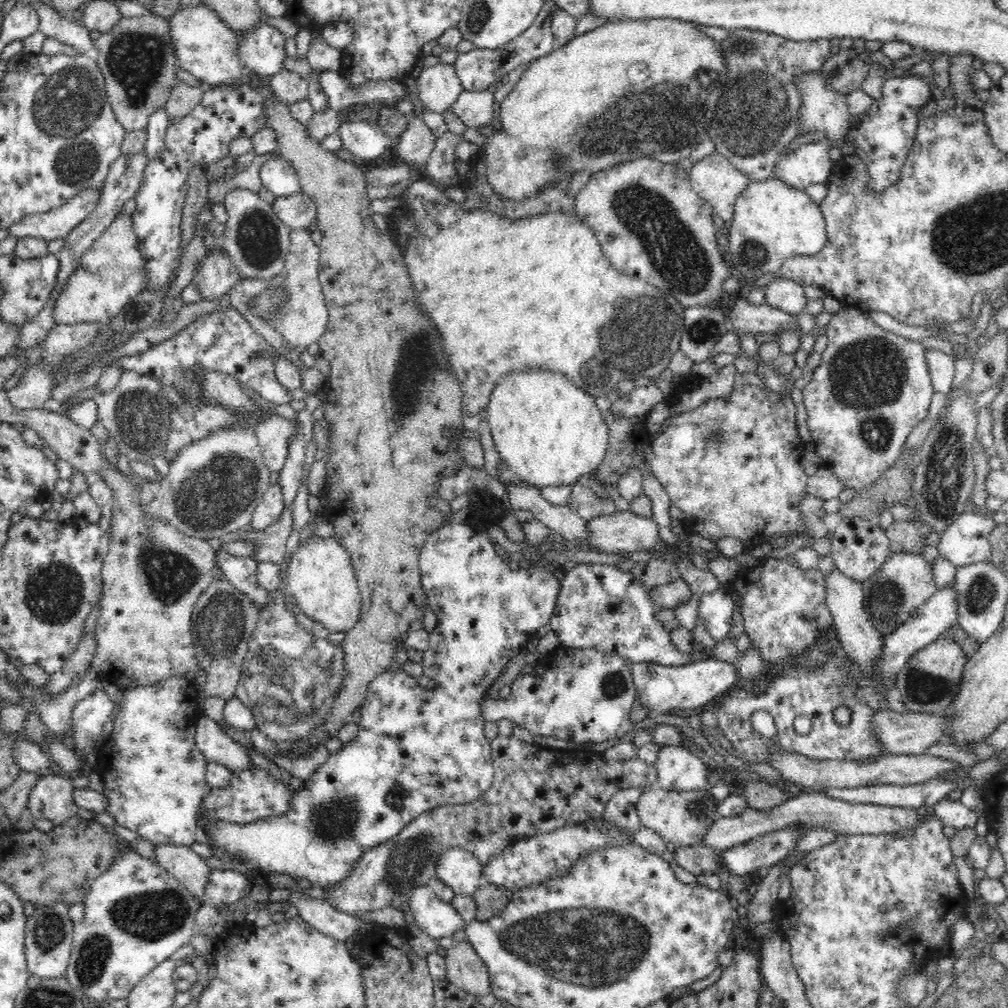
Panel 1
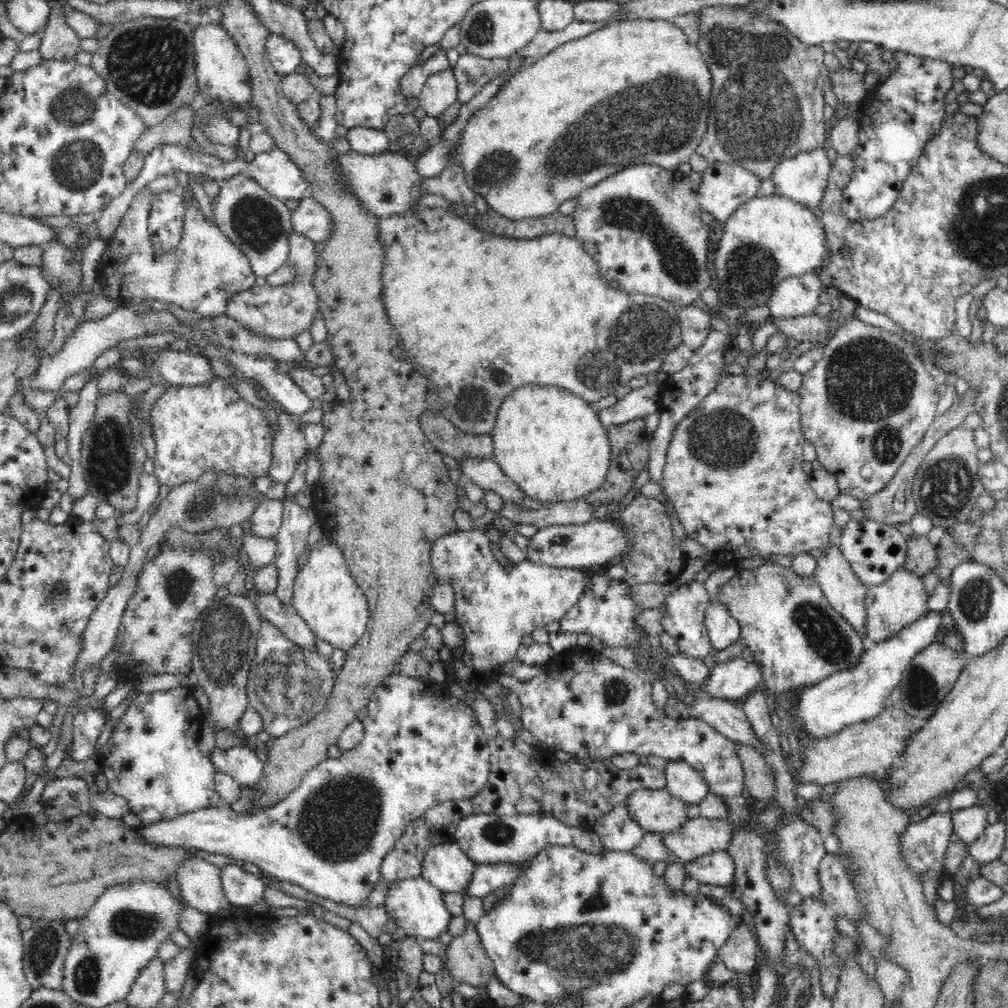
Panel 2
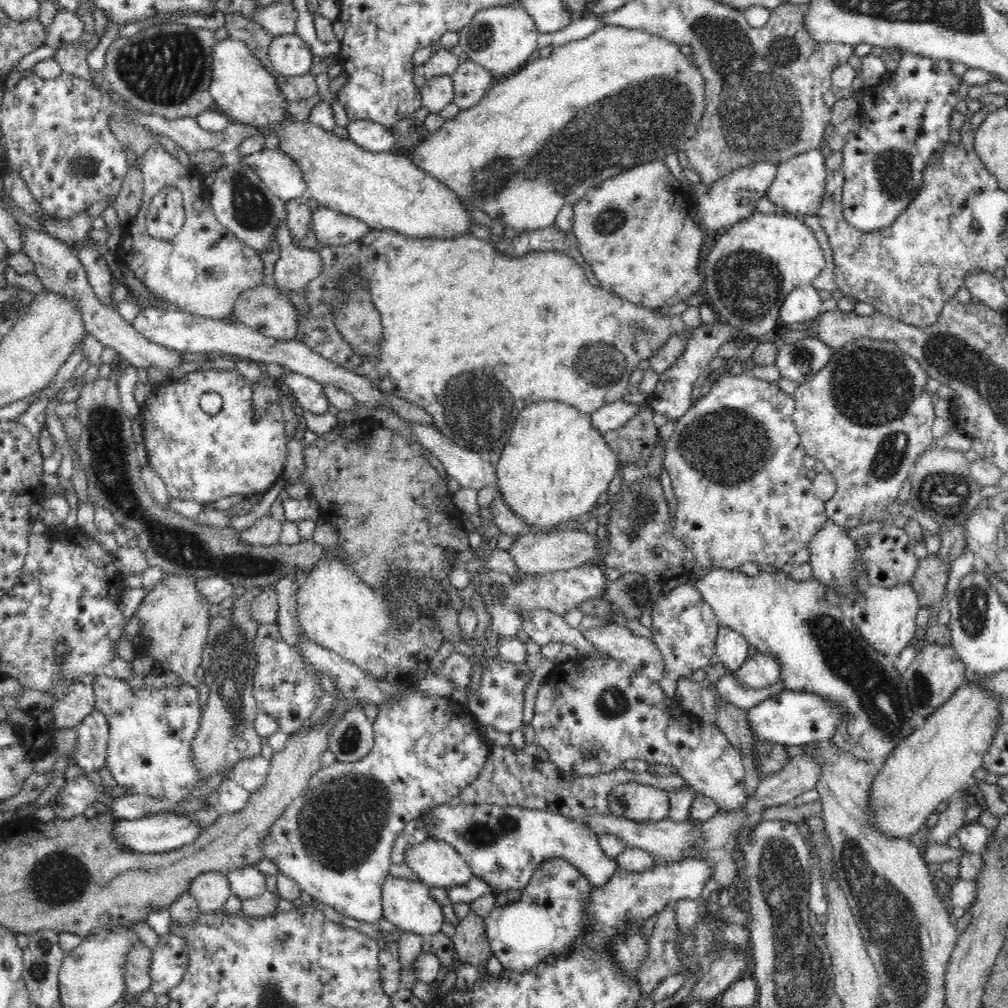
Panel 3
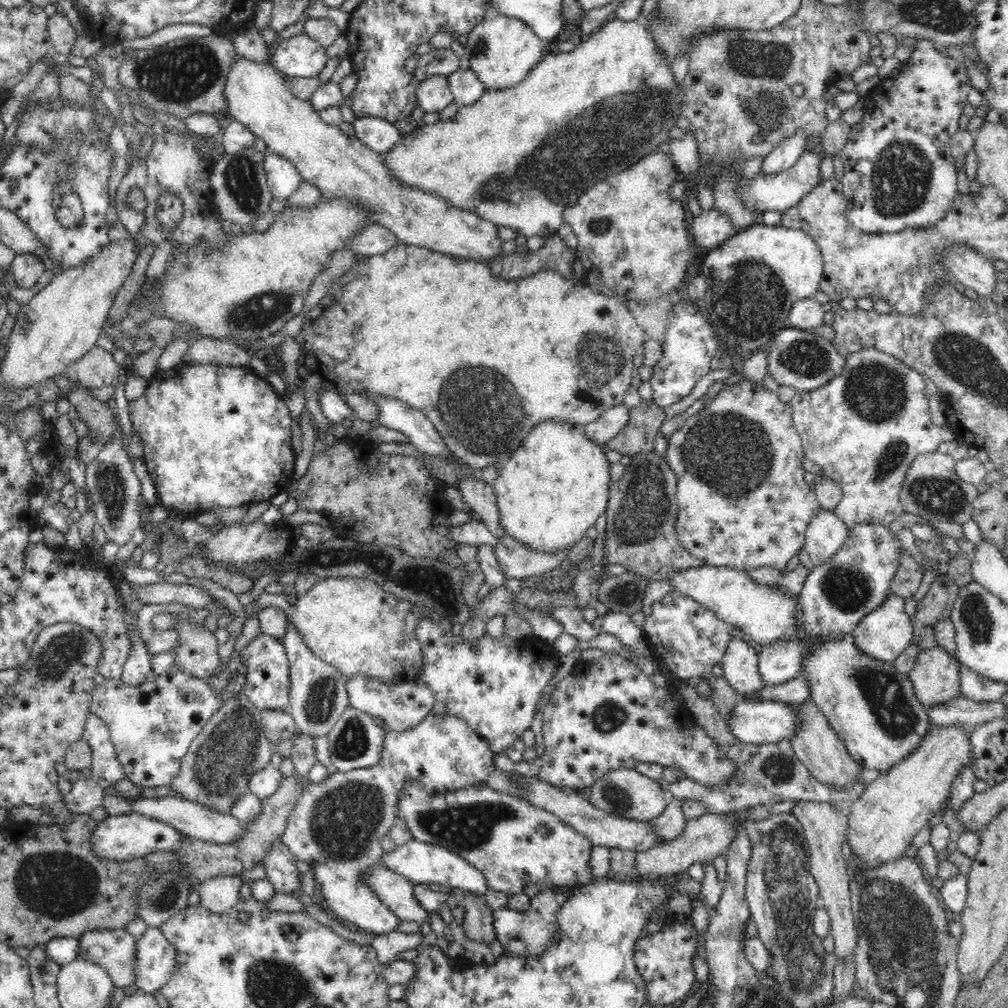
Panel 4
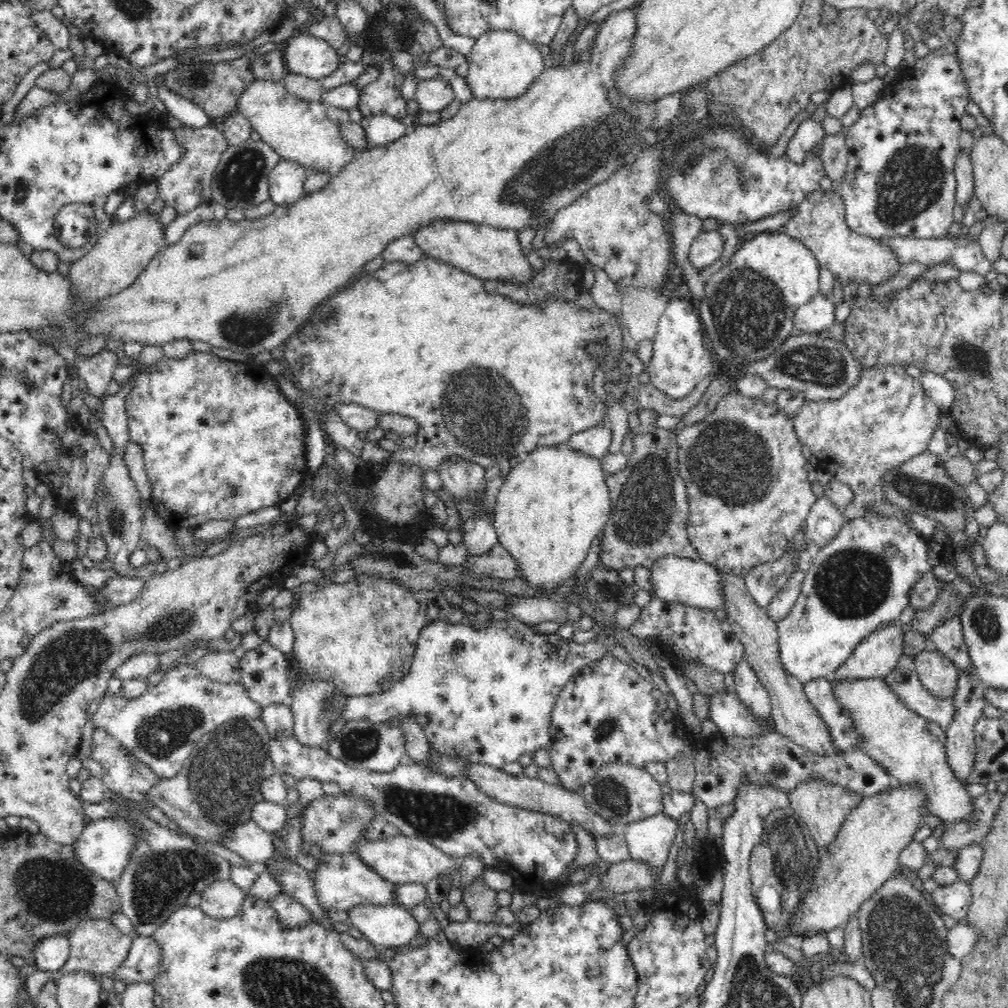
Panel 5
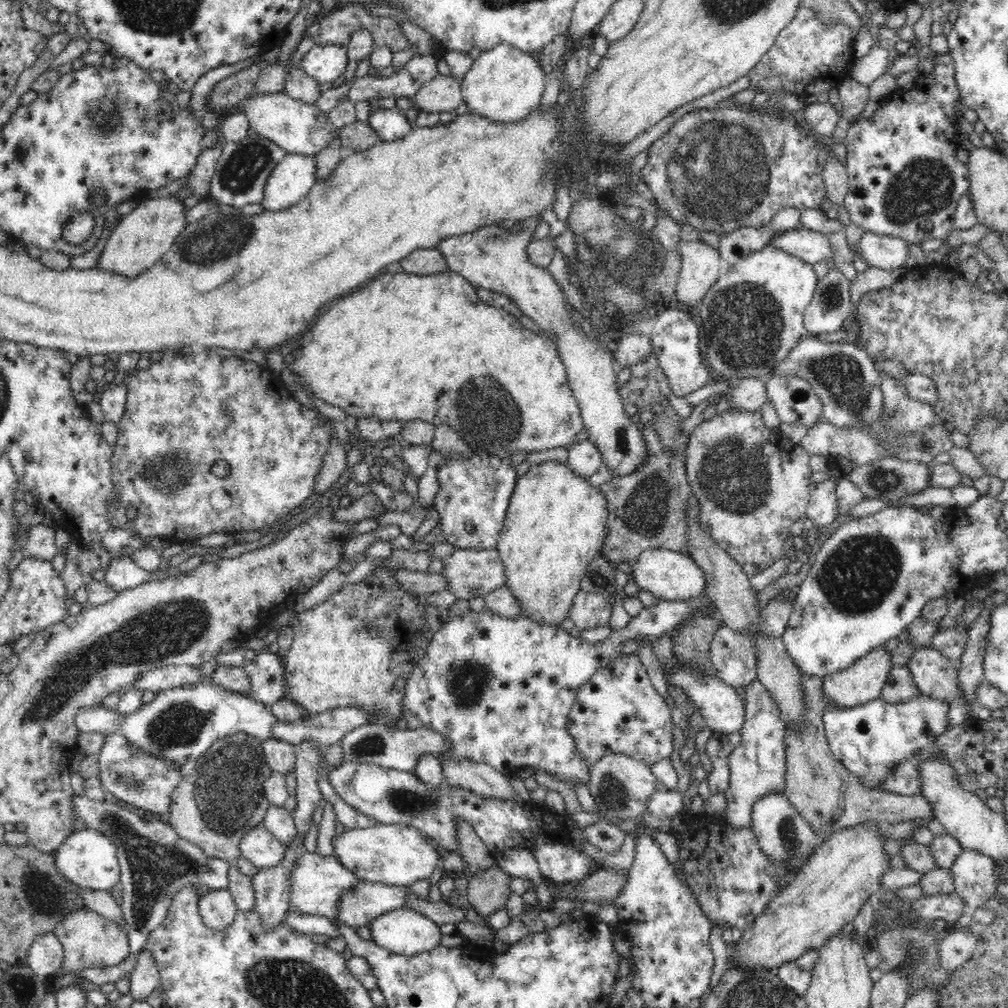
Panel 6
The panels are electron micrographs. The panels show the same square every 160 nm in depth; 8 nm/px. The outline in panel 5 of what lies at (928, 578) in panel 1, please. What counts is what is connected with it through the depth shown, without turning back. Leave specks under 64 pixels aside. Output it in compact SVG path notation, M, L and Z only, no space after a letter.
M898 619L891 620L864 637L834 673L840 679L884 677L890 674L904 650L904 634Z

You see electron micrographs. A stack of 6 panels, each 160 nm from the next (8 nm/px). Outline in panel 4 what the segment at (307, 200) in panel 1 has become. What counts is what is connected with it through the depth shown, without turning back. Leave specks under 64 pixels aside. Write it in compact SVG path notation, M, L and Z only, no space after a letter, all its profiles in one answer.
M370 223L355 234L347 248L356 254L369 257L384 255L396 243L400 243L400 240L397 240L397 236L388 227Z

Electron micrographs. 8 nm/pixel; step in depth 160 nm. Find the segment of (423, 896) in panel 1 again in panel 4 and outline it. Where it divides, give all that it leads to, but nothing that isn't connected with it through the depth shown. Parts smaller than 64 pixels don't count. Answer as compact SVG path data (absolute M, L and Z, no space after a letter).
M378 866L364 872L362 879L401 921L408 920L420 925L426 920L431 920L430 913L420 905L420 902L417 902L415 884L396 871Z

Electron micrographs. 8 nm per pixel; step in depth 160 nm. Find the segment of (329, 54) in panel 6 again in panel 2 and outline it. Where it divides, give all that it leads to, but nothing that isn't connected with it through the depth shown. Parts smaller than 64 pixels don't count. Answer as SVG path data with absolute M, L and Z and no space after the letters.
M270 33L267 36L265 53L273 68L281 76L294 73L294 70L302 61L297 44L284 35L276 33Z

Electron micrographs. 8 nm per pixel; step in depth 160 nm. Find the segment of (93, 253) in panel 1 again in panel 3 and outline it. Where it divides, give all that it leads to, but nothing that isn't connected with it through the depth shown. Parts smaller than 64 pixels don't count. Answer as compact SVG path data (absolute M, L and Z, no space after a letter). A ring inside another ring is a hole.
M152 146L152 148L148 148L146 152L144 152L144 156L142 156L140 160L140 171L142 171L142 178L143 178L143 195L142 195L142 202L140 208L137 210L135 219L130 221L124 227L125 232L121 234L122 242L117 246L117 250L115 253L115 258L117 258L117 262L123 263L127 266L128 269L134 272L134 276L139 281L142 281L148 287L149 291L152 291L158 299L164 299L164 301L172 302L172 305L176 305L176 307L180 307L182 311L187 311L192 315L197 315L200 317L210 318L210 319L224 319L229 314L233 312L233 308L235 306L236 300L239 298L241 293L244 293L248 289L252 289L257 286L257 284L261 283L263 280L263 270L264 265L262 264L262 260L258 253L253 249L250 248L248 245L244 244L239 238L236 238L236 235L233 232L230 232L227 228L224 228L220 221L215 217L214 211L211 207L211 189L210 187L206 187L202 183L202 176L200 175L199 171L194 167L194 165L190 165L190 167L184 167L182 163L177 159L175 159L168 151L160 146ZM164 186L174 186L180 190L183 194L183 203L185 206L185 223L181 228L181 231L173 238L173 240L168 241L160 241L156 240L154 237L150 236L147 233L147 214L149 210L149 206L151 203L151 199L160 192L160 189L164 188Z

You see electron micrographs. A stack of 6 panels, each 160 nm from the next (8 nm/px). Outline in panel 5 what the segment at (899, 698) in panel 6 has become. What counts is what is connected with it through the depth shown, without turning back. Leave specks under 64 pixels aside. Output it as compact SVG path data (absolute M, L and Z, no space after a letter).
M903 654L896 668L885 676L885 681L894 689L894 693L900 695L908 709L916 711L930 722L939 724L942 730L948 730L956 714L954 699L938 698L924 688L916 672L914 658Z

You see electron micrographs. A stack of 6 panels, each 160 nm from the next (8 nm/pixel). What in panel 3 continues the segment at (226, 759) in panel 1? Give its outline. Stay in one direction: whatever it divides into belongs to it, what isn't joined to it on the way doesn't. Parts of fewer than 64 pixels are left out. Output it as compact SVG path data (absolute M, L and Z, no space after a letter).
M258 755L254 758L242 758L240 762L234 763L229 779L236 781L252 794L266 784L268 772L270 772L270 762L262 755Z

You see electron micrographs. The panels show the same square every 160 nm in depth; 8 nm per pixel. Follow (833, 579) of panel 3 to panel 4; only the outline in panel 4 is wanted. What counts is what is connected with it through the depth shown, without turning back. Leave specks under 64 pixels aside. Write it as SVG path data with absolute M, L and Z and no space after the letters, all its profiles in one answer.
M820 510L810 521L805 532L805 550L810 555L809 566L820 567L835 558L848 540L846 523L833 510Z

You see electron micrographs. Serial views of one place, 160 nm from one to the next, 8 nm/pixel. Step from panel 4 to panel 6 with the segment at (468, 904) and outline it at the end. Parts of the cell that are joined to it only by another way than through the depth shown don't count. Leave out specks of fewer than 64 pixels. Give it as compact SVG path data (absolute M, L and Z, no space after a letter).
M496 866L480 870L470 877L466 892L472 909L486 918L505 908L512 894L511 876Z

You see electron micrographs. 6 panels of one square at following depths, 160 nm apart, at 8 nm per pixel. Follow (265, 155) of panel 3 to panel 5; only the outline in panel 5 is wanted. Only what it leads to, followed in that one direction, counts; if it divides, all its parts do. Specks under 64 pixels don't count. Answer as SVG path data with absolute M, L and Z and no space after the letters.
M282 159L269 173L269 195L277 205L290 205L305 196L304 181L308 171L292 160Z

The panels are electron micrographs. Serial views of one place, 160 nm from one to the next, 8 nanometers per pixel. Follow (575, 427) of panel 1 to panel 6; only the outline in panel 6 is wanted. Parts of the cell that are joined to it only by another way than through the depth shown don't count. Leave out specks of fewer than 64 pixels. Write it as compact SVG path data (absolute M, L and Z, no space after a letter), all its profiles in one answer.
M549 459L530 465L528 471L517 478L506 514L496 546L505 565L506 586L513 598L520 599L524 617L540 625L558 626L568 618L588 566L601 554L608 529L606 499L598 487L576 475L567 463Z

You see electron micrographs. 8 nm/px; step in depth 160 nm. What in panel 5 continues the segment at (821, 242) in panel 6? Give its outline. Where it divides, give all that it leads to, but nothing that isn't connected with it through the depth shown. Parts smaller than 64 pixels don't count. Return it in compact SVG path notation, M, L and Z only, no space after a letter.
M818 189L807 194L807 197L804 197L804 200L798 204L795 215L783 226L781 232L789 234L804 243L814 253L819 266L828 268L836 277L835 279L840 281L842 287L845 287L849 282L854 282L858 285L868 283L872 288L875 288L879 283L890 280L900 270L900 261L898 261L896 253L892 251L892 247L888 243L884 243L884 238L877 239L860 235L848 226L845 217L844 199L842 199L839 191L831 189L823 192Z

